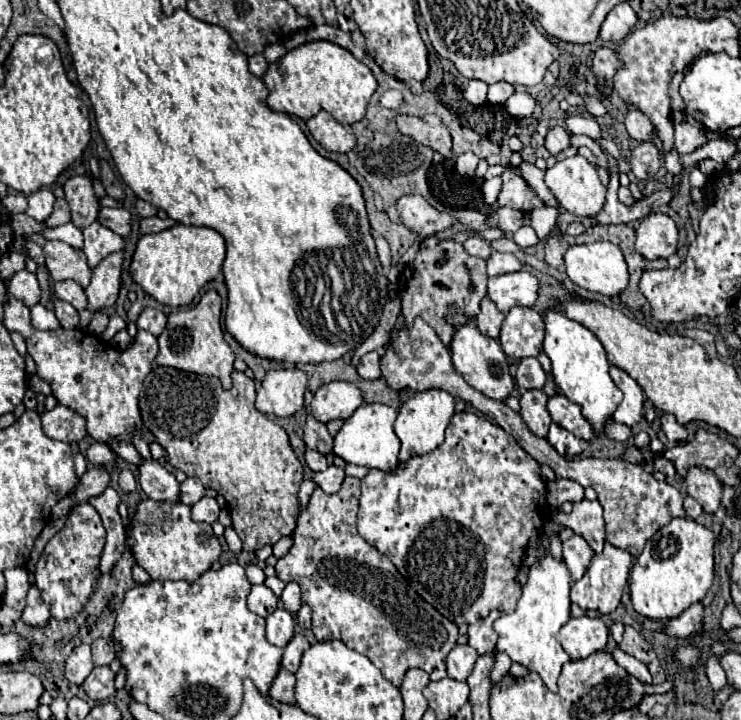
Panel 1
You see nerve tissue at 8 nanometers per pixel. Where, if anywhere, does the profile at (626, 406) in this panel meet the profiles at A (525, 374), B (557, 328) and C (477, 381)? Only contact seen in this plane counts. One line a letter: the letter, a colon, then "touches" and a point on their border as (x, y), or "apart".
A: apart
B: touches (618, 387)
C: apart

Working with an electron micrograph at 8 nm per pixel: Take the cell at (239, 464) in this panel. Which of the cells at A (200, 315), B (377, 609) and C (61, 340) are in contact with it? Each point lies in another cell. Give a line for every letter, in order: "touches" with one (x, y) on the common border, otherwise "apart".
A: touches (201, 374)
B: touches (296, 522)
C: touches (140, 392)

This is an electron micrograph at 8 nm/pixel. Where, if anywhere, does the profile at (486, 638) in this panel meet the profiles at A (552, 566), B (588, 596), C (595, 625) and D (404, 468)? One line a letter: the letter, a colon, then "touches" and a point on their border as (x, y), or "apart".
A: touches (496, 631)
B: apart
C: apart
D: touches (487, 615)

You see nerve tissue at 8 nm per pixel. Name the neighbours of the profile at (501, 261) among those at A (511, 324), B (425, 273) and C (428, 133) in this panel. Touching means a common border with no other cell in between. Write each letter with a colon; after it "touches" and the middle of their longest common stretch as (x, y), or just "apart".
A: apart
B: touches (486, 269)
C: apart

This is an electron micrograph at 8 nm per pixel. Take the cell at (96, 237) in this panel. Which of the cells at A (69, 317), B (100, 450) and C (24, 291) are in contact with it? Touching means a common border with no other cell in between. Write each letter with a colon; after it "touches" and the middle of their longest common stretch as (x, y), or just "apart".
A: apart
B: apart
C: apart

